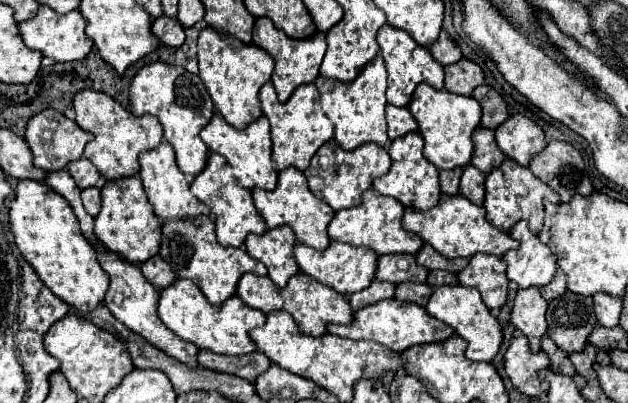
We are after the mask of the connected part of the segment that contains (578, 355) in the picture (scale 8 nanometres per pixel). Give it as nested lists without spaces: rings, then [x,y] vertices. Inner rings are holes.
[[[588,346],[584,352],[574,352],[574,354],[570,354],[570,360],[572,360],[576,372],[578,372],[580,376],[584,376],[586,380],[596,380],[596,372],[594,372],[594,368],[592,368],[594,362],[596,362],[596,354],[598,354],[598,350],[596,350],[594,346]]]

